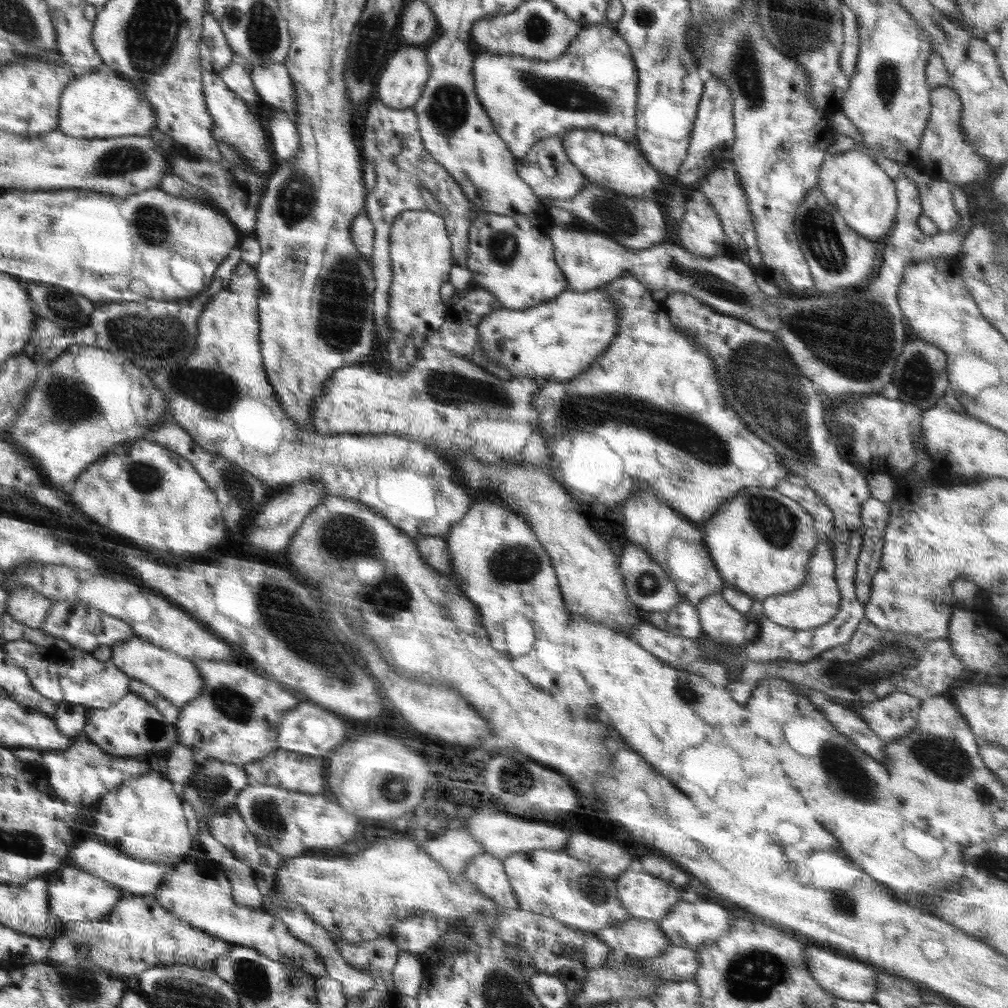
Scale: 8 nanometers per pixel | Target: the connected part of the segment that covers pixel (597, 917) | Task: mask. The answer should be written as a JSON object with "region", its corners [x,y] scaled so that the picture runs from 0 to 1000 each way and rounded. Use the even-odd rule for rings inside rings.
{"region":[[[536,842],[523,846],[513,846],[504,849],[498,856],[500,856],[500,864],[504,868],[506,880],[514,892],[514,901],[516,902],[550,911],[550,913],[554,913],[554,915],[566,921],[589,925],[628,911],[613,892],[610,872],[602,870],[586,857],[564,849],[558,842],[554,844]]]}

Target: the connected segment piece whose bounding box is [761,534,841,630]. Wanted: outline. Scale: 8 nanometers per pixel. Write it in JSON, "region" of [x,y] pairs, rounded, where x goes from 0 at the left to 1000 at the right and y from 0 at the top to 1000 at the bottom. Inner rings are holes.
{"region":[[[819,530],[813,532],[812,542],[808,544],[804,558],[800,562],[800,575],[796,581],[790,585],[763,591],[755,596],[757,601],[756,609],[762,615],[768,616],[774,621],[790,625],[800,625],[810,623],[823,617],[833,605],[834,589],[828,574],[828,557],[826,556],[826,544],[823,544],[823,534],[817,534]]]}

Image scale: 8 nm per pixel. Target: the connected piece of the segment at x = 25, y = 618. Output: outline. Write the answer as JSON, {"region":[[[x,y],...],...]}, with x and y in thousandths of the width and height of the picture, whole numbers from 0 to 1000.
{"region":[[[18,582],[17,585],[12,585],[9,588],[6,608],[30,623],[40,624],[40,622],[45,621],[52,601],[53,597],[49,592],[45,592],[34,583]]]}

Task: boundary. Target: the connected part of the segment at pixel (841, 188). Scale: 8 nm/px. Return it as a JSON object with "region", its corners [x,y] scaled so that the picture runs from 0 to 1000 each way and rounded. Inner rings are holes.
{"region":[[[848,148],[821,153],[812,169],[811,183],[839,222],[852,233],[869,238],[884,230],[890,212],[888,183],[865,155]]]}

